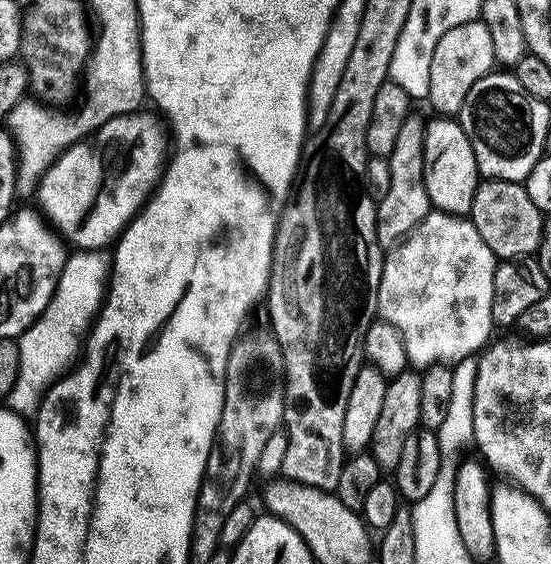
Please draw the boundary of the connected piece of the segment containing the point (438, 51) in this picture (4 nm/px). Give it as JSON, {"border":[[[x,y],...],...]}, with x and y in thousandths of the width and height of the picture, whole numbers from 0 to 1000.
{"border":[[[866,34],[831,48],[817,48],[817,55],[809,55],[802,69],[795,69],[795,83],[788,83],[788,98],[780,105],[775,184],[784,184],[799,204],[833,202],[838,183],[846,183],[846,168],[853,168],[853,154],[860,154],[868,140],[895,128],[898,115],[897,74],[891,73],[889,55],[882,55],[877,37]]]}

